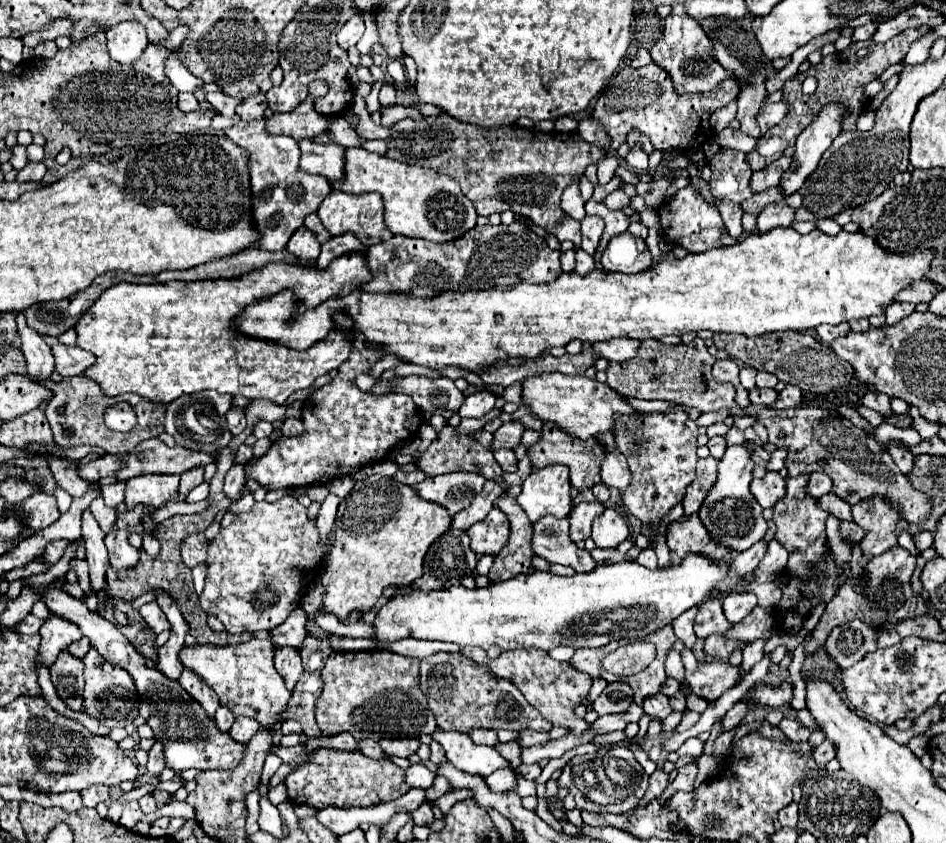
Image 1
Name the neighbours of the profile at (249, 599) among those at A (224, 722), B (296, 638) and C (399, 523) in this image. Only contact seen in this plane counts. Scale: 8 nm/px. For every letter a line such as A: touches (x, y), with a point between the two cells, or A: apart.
A: apart
B: touches (285, 618)
C: touches (321, 563)

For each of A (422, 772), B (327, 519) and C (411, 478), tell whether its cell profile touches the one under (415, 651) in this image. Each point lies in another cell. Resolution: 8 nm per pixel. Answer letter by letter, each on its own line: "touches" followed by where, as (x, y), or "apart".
A: apart
B: apart
C: apart

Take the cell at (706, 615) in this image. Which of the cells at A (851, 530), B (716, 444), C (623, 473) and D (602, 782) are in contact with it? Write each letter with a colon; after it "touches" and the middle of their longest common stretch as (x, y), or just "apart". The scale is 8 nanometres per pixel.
A: apart
B: apart
C: apart
D: apart

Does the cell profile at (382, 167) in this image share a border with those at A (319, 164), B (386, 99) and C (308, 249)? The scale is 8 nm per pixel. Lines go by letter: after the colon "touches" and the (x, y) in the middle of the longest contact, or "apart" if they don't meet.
A: touches (342, 168)
B: apart
C: apart

